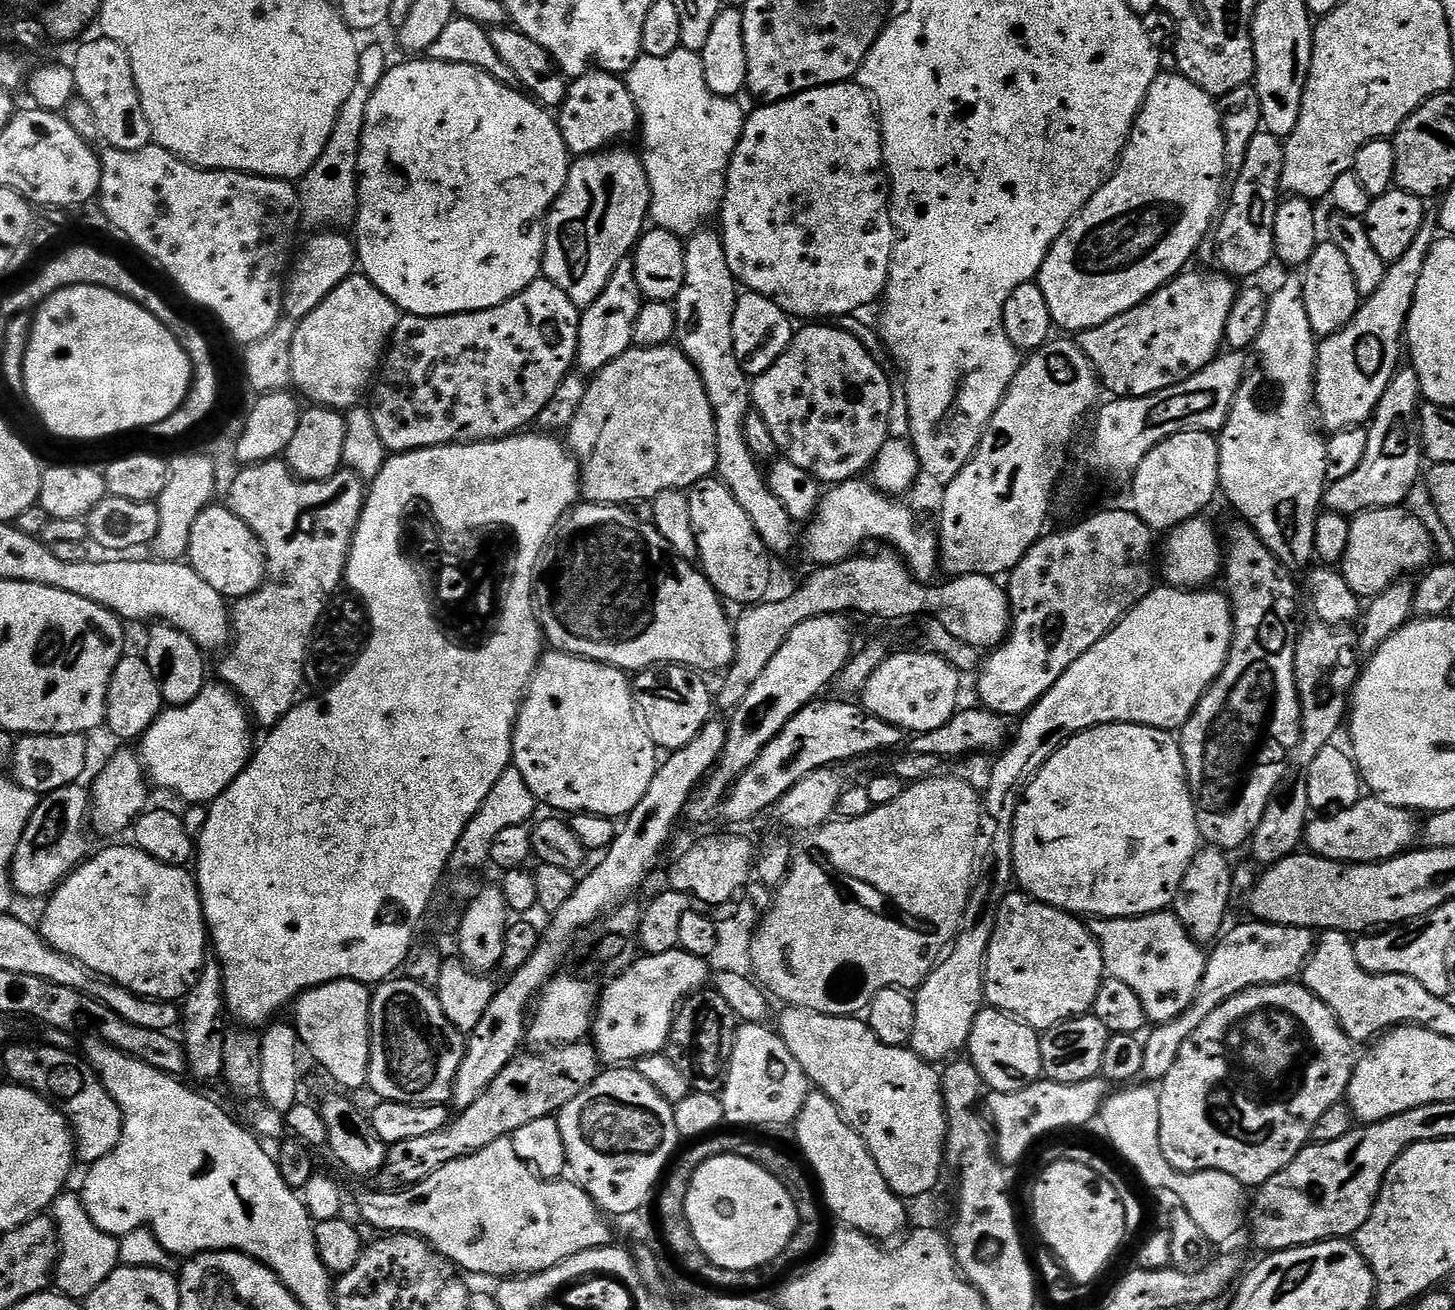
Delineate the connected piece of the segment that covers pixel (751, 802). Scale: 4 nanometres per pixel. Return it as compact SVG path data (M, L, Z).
M817 699L811 704L807 704L770 743L754 758L754 762L742 773L728 790L728 795L722 801L724 816L732 824L744 824L747 820L755 818L759 812L764 812L775 806L776 803L790 791L802 778L806 778L812 772L817 772L820 768L829 766L840 766L843 760L856 760L859 756L872 756L875 752L884 752L887 748L896 748L900 744L900 739L905 739L906 733L903 728L896 728L890 722L882 722L874 714L865 712L859 703L847 704L844 700Z

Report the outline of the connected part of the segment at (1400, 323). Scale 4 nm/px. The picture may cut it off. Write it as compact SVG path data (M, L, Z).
M1425 222L1422 230L1418 230L1418 238L1410 242L1406 254L1388 264L1382 286L1378 286L1374 294L1363 297L1350 323L1341 332L1325 336L1319 341L1316 349L1314 408L1319 423L1324 423L1329 433L1367 425L1376 413L1378 402L1382 394L1386 394L1386 386L1390 386L1401 363L1404 325L1408 322L1410 306L1414 302L1414 290L1418 290L1422 266L1426 266L1428 252L1437 239L1437 225Z

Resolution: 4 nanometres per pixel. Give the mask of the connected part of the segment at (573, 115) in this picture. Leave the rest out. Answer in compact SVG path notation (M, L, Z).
M590 71L585 76L575 77L568 84L568 93L564 103L558 109L560 133L566 142L569 153L573 157L589 156L591 152L602 152L605 148L615 145L623 136L637 131L640 123L640 111L636 108L634 98L630 94L627 83L619 75L611 72Z

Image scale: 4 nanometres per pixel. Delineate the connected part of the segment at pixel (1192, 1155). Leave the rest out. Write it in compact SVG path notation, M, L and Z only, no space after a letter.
M1303 983L1263 984L1234 994L1234 998L1222 1002L1222 1006L1218 1006L1218 1010L1214 1010L1210 1018L1206 1018L1206 1022L1202 1022L1202 1026L1198 1026L1198 1030L1194 1030L1190 1038L1186 1038L1186 1042L1182 1042L1182 1050L1178 1050L1178 1062L1174 1062L1170 1074L1166 1074L1159 1085L1161 1152L1165 1155L1166 1162L1176 1172L1222 1171L1223 1174L1233 1175L1249 1189L1259 1189L1274 1174L1294 1162L1296 1155L1312 1140L1314 1122L1318 1122L1318 1118L1322 1118L1322 1114L1326 1114L1330 1106L1345 1099L1354 1067L1352 1048L1353 1040L1344 1033L1334 1014Z

